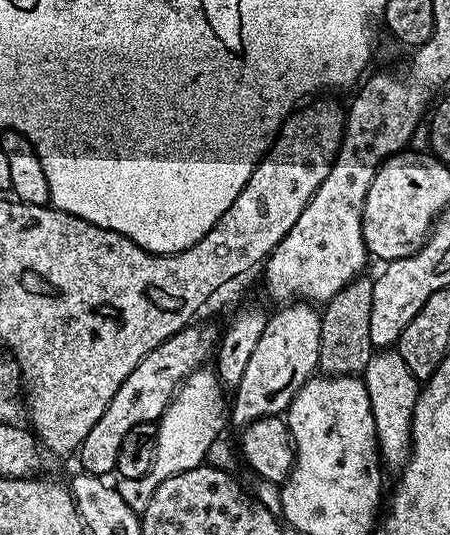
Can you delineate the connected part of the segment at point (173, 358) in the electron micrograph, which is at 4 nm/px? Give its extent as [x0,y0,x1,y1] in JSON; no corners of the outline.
[76,324,216,476]

